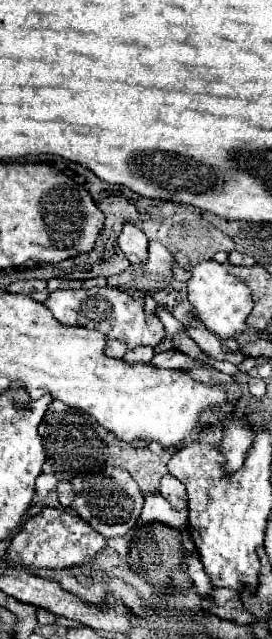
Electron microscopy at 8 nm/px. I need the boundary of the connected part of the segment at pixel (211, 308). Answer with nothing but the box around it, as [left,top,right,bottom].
[187,261,253,339]

